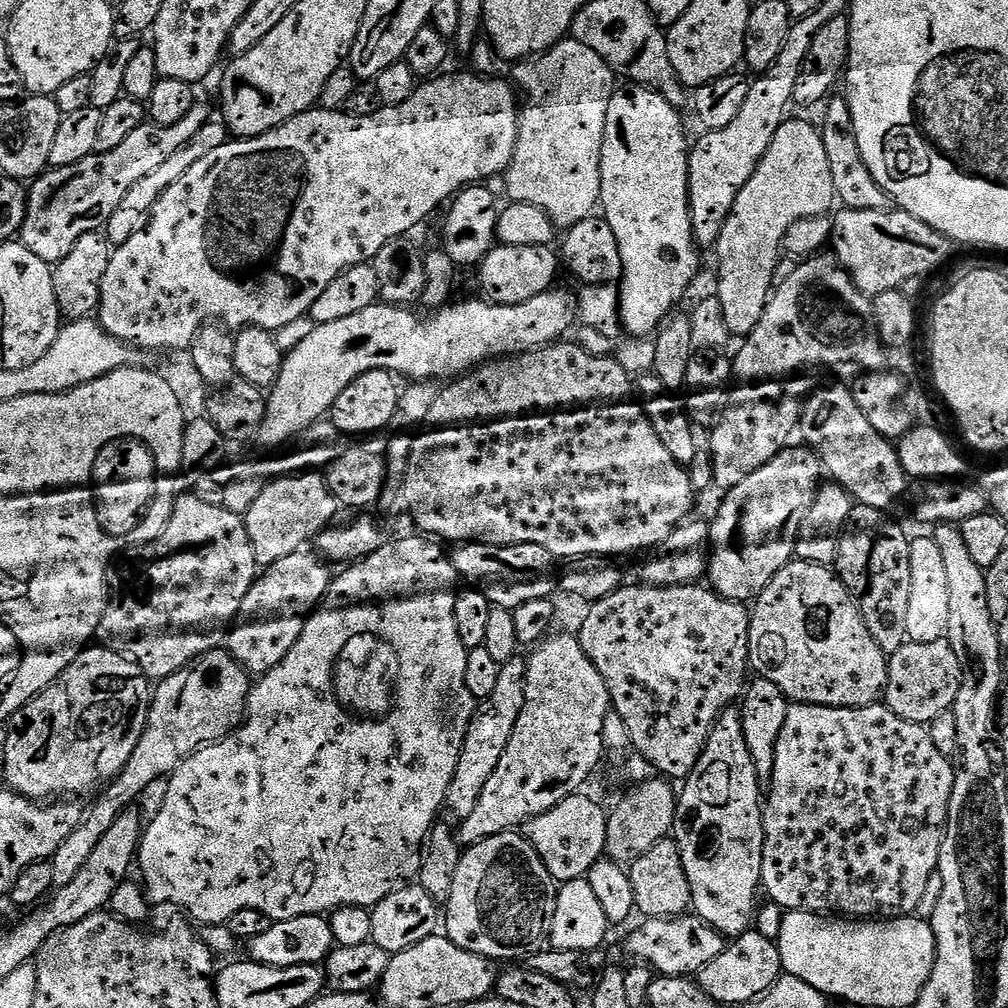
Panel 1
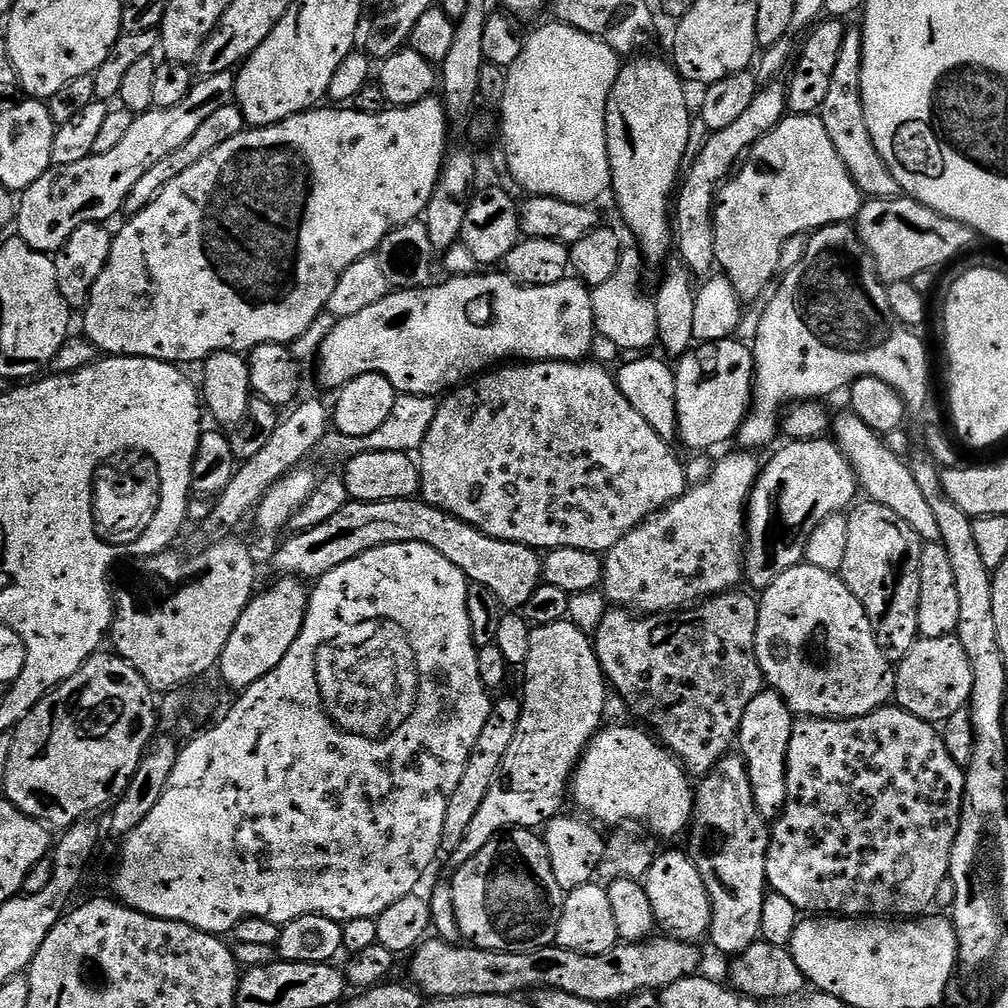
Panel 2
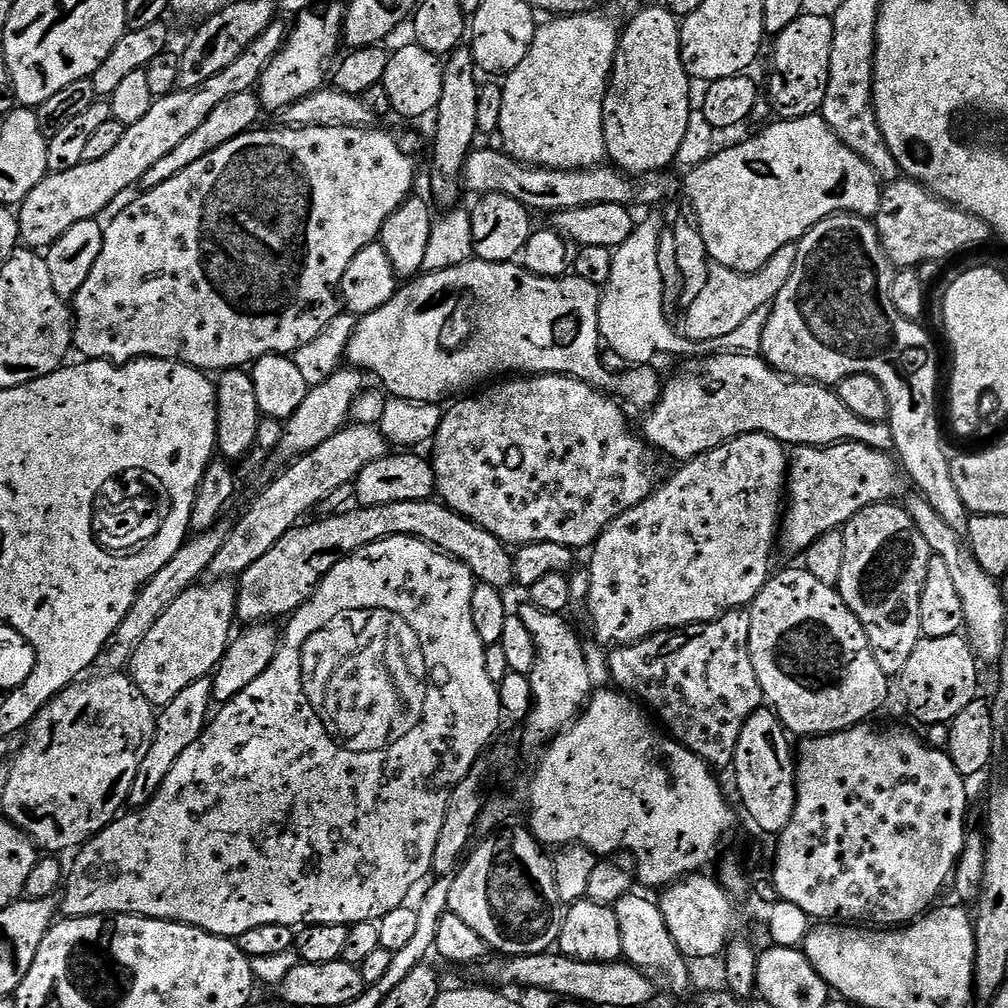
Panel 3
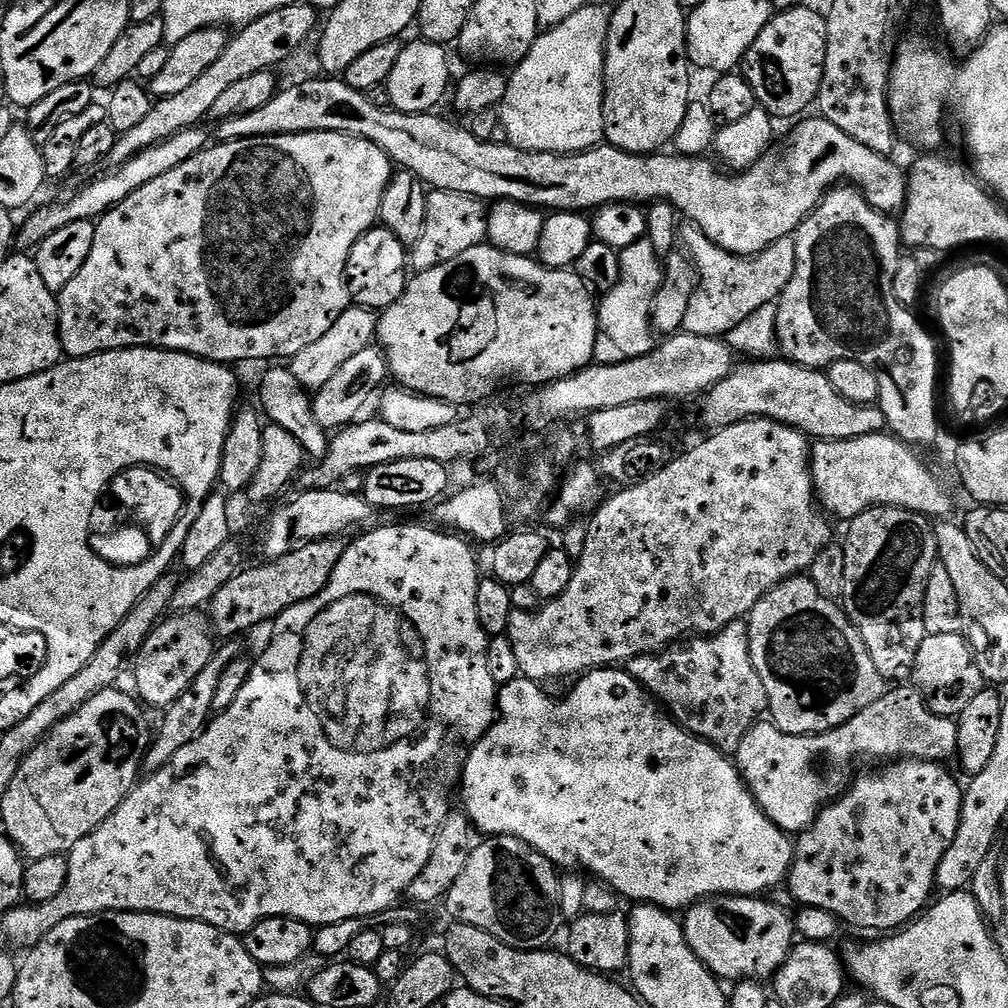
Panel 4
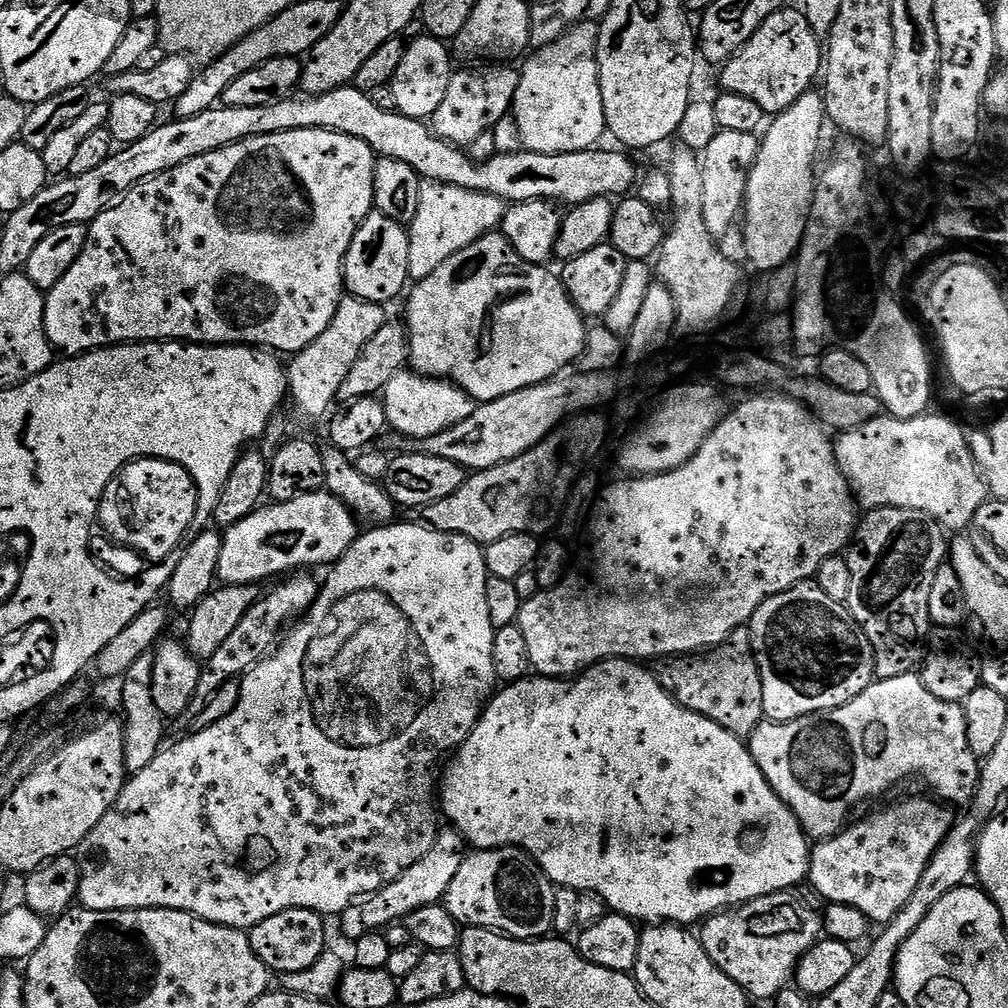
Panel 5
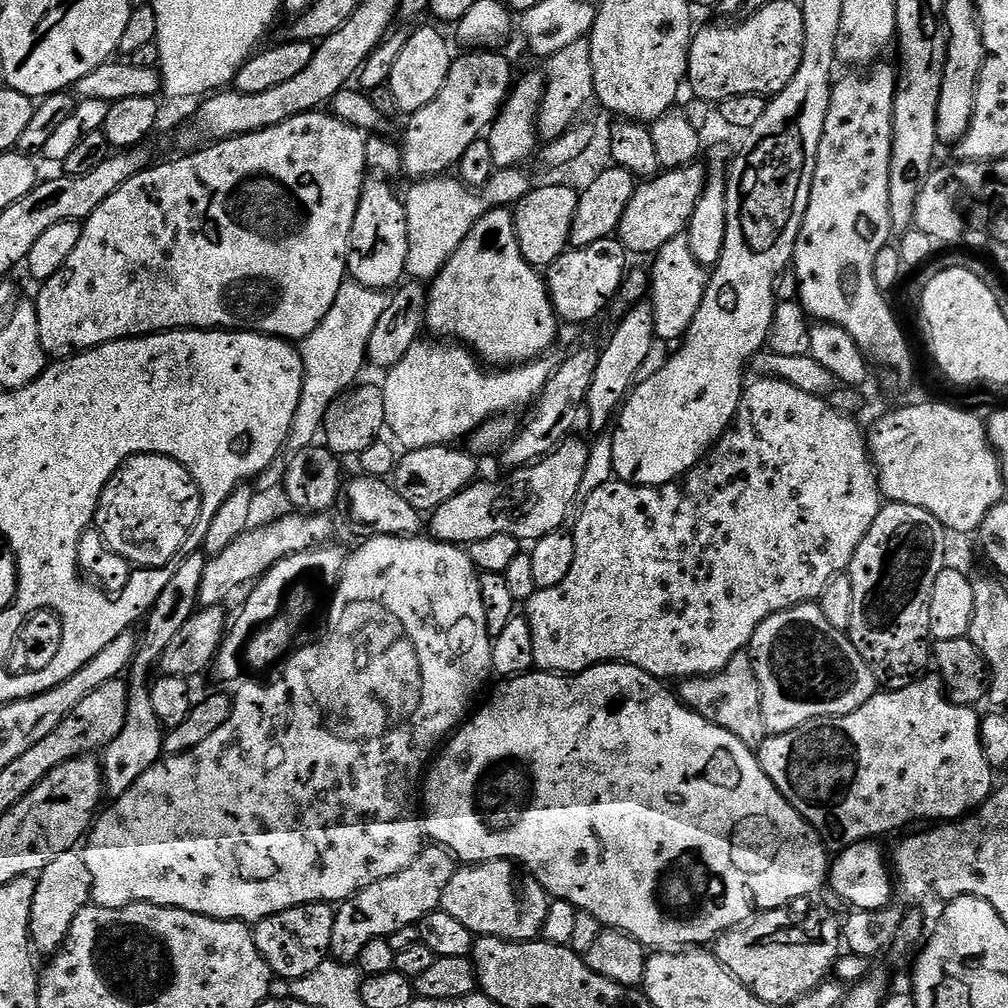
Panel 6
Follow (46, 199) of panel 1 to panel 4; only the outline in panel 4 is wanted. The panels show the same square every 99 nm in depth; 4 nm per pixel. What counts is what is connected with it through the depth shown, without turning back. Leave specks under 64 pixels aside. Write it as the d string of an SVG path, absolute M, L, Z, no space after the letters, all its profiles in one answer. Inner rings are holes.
M298 2L294 6L282 6L278 10L274 10L270 14L266 14L262 18L258 18L254 22L243 25L239 29L240 32L236 37L229 39L224 46L224 53L218 58L218 62L214 62L214 66L210 66L202 74L202 78L195 80L192 85L186 86L186 90L182 90L182 94L174 94L173 96L165 96L157 99L152 105L152 109L146 118L142 118L142 122L138 122L138 126L134 126L129 132L123 133L113 143L110 149L110 157L112 156L112 164L119 166L129 160L130 157L138 155L142 150L146 150L150 146L154 146L158 142L162 142L166 138L170 138L175 132L181 132L184 128L195 128L201 123L200 120L205 115L211 113L214 101L227 90L229 86L234 86L234 82L242 82L242 78L250 78L250 74L258 74L259 72L267 72L275 69L275 64L280 64L287 58L291 52L296 52L308 39L313 36L318 28L318 20L316 24L317 9L313 8L311 3Z

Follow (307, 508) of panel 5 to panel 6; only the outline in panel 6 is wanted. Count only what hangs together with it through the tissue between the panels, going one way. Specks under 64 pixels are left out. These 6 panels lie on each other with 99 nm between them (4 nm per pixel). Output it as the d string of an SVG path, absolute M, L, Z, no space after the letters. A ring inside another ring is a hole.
M294 514L281 521L278 520L266 527L248 528L239 534L232 543L224 547L218 554L205 561L202 574L202 586L199 587L199 605L201 607L217 607L236 589L257 581L282 558L287 559L294 554L308 554L327 545L333 538L332 524L324 514Z

